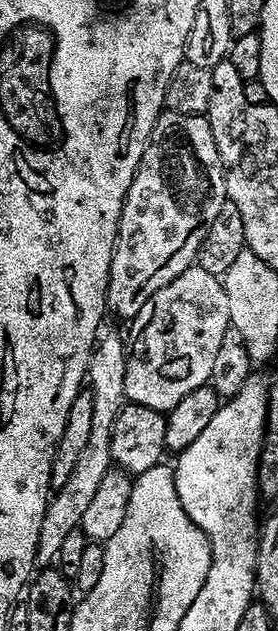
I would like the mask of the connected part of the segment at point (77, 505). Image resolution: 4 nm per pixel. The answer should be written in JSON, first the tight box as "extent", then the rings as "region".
{"extent":[36,332,128,566],"region":[[[115,332],[98,337],[86,375],[89,391],[93,394],[93,426],[89,429],[89,443],[81,450],[81,454],[77,454],[77,462],[65,481],[65,486],[54,489],[53,495],[48,499],[45,518],[41,518],[41,530],[37,534],[36,565],[51,566],[56,563],[63,540],[74,528],[82,525],[85,509],[90,505],[97,486],[101,486],[101,478],[112,471],[113,422],[117,422],[117,414],[121,414],[123,405],[128,403],[125,394],[126,361],[124,337],[119,337]]]}

